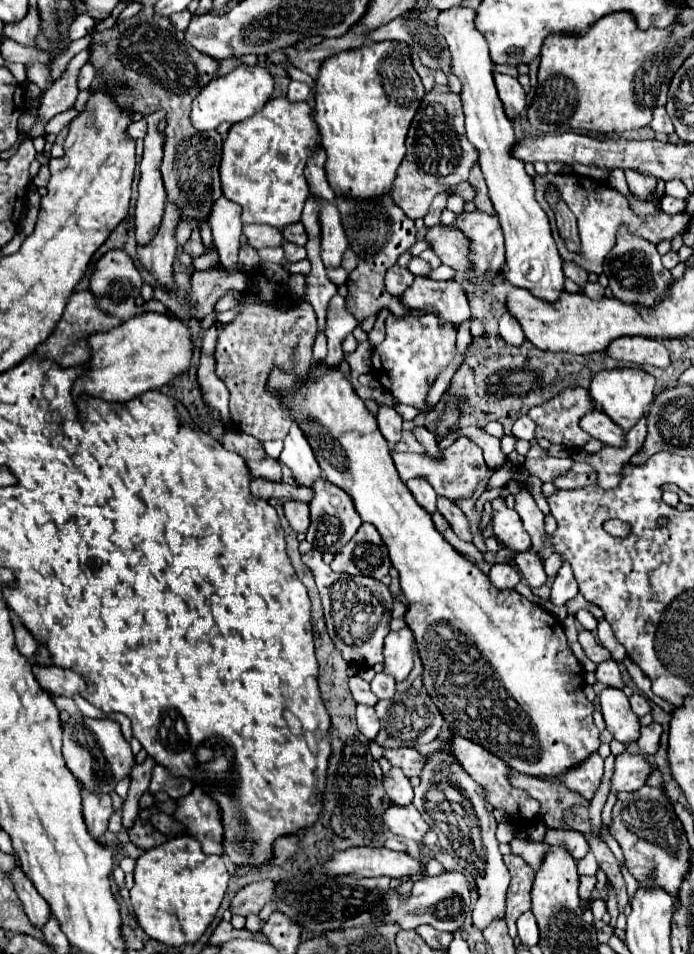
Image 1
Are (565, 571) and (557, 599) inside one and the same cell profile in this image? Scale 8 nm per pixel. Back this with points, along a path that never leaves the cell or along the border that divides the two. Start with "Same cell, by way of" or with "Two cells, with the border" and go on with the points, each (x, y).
Same cell, by way of (563, 582)

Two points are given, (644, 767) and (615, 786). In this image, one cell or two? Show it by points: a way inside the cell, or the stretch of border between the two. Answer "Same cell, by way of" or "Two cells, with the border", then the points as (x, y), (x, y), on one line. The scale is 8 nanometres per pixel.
Same cell, by way of (624, 770)

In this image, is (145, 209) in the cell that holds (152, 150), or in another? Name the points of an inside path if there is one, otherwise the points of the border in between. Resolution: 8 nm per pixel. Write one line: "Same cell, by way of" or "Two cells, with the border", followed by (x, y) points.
Same cell, by way of (148, 180)

